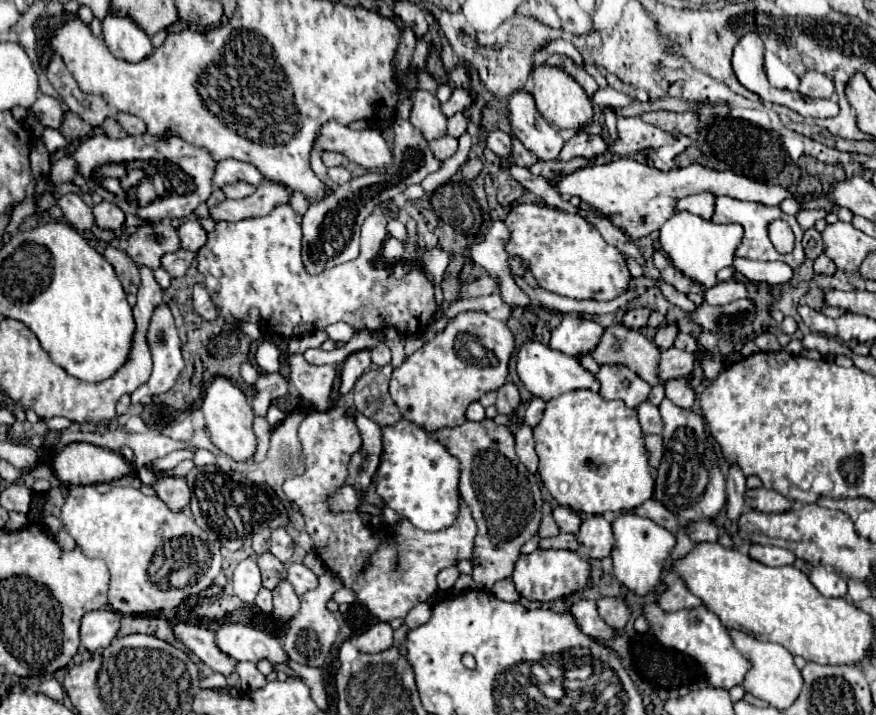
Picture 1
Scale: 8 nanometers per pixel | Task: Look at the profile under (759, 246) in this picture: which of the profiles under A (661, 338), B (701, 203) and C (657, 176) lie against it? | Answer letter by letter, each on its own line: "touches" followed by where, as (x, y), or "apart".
A: apart
B: touches (713, 208)
C: touches (747, 201)

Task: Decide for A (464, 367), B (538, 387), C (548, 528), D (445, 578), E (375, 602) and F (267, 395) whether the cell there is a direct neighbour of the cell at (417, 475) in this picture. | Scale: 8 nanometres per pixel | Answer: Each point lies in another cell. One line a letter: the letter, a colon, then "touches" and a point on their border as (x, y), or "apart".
A: touches (415, 423)
B: apart
C: apart
D: apart
E: touches (438, 529)
F: apart

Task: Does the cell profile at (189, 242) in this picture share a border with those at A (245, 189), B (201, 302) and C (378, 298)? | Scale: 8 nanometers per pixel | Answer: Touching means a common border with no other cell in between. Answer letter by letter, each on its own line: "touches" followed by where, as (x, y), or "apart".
A: apart
B: apart
C: touches (205, 242)

